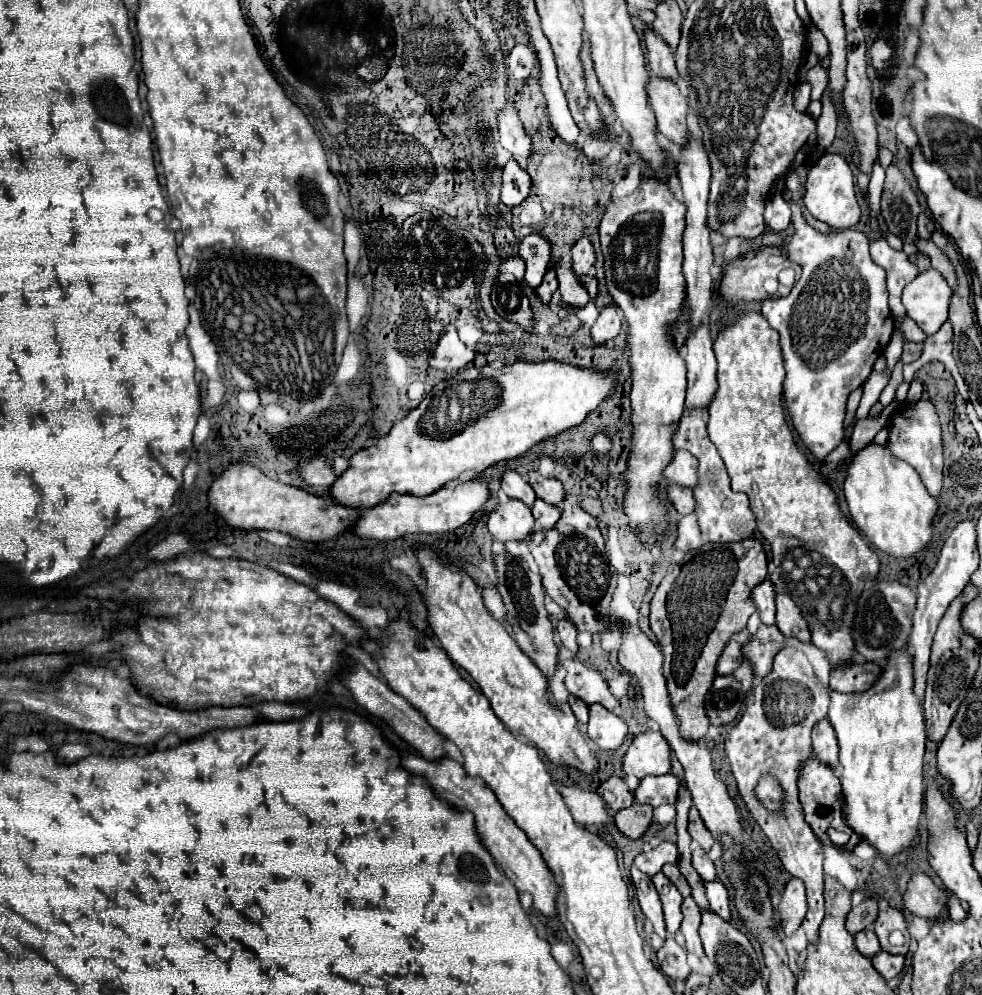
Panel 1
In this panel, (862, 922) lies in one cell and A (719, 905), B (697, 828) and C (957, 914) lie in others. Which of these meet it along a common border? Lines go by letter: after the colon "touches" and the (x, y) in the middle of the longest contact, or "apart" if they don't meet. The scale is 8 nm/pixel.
A: apart
B: apart
C: apart

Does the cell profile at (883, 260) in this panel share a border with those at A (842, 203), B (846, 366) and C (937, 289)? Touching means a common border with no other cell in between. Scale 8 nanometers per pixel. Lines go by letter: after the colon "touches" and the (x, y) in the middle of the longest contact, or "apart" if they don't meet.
A: apart
B: touches (886, 278)
C: touches (902, 293)

